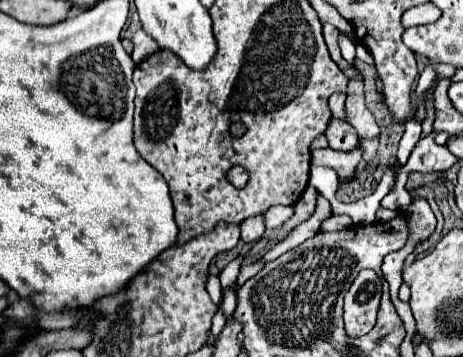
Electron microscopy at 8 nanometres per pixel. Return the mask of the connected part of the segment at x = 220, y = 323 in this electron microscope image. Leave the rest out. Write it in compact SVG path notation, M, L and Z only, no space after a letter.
M222 299L219 302L218 310L216 314L213 316L213 326L211 326L211 332L213 332L213 338L217 340L217 336L219 336L219 332L223 330L223 326L225 326L225 322L227 322L227 318L225 318L225 314L223 314L223 308L221 307Z

